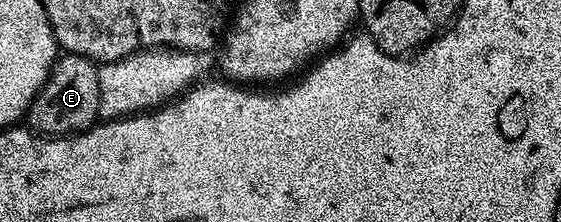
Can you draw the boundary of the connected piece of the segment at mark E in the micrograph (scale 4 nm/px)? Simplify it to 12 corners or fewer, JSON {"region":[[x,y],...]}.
{"region":[[63,53],[30,102],[29,129],[80,134],[99,121],[98,66]]}

